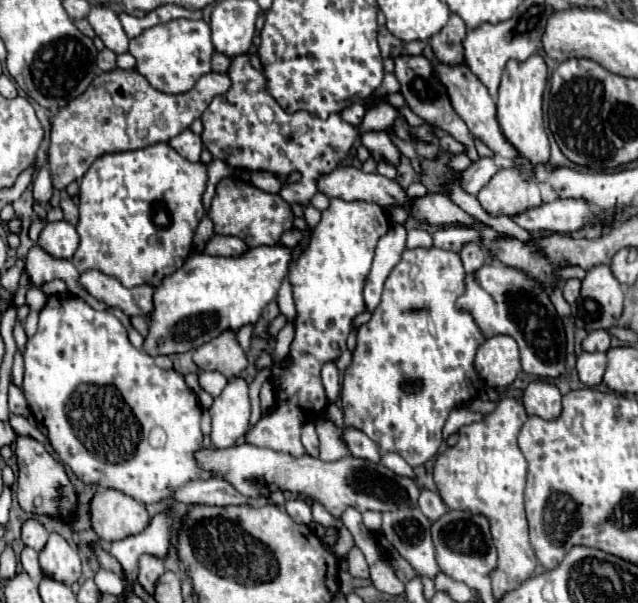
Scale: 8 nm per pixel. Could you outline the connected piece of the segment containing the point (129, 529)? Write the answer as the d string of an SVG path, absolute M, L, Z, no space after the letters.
M98 490L90 502L90 522L104 542L122 540L140 534L148 526L150 516L142 502L118 490Z

